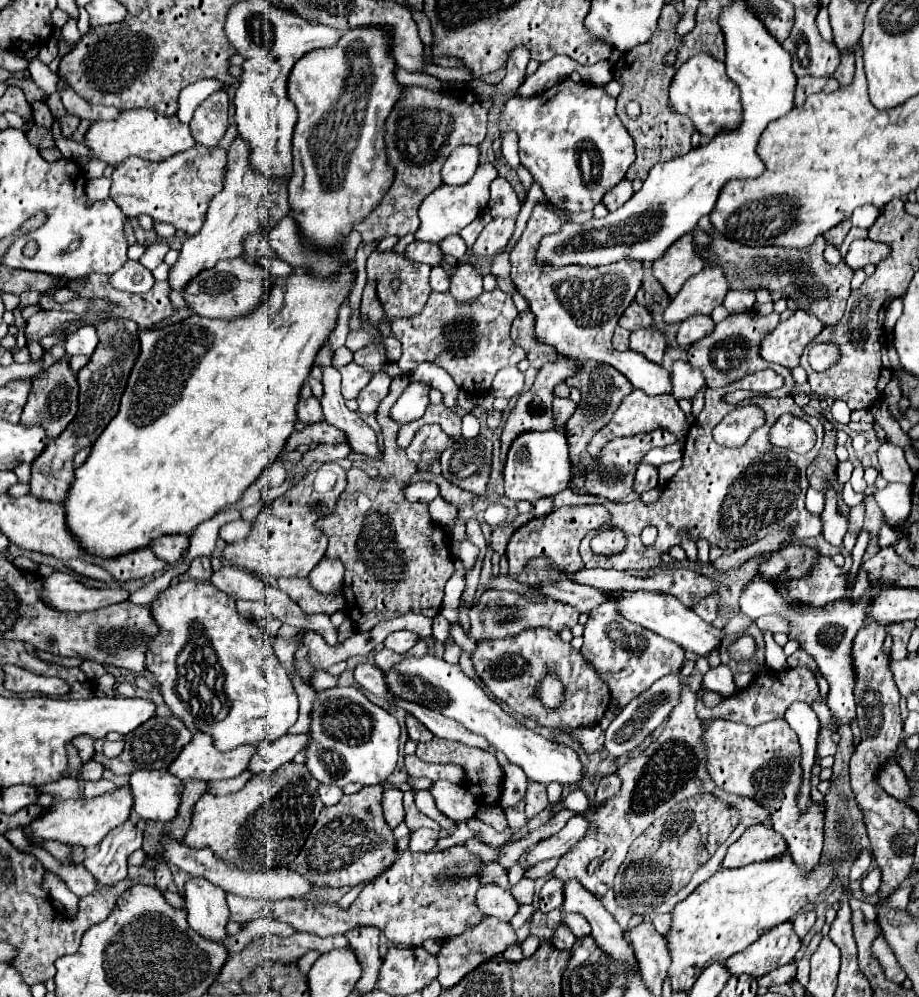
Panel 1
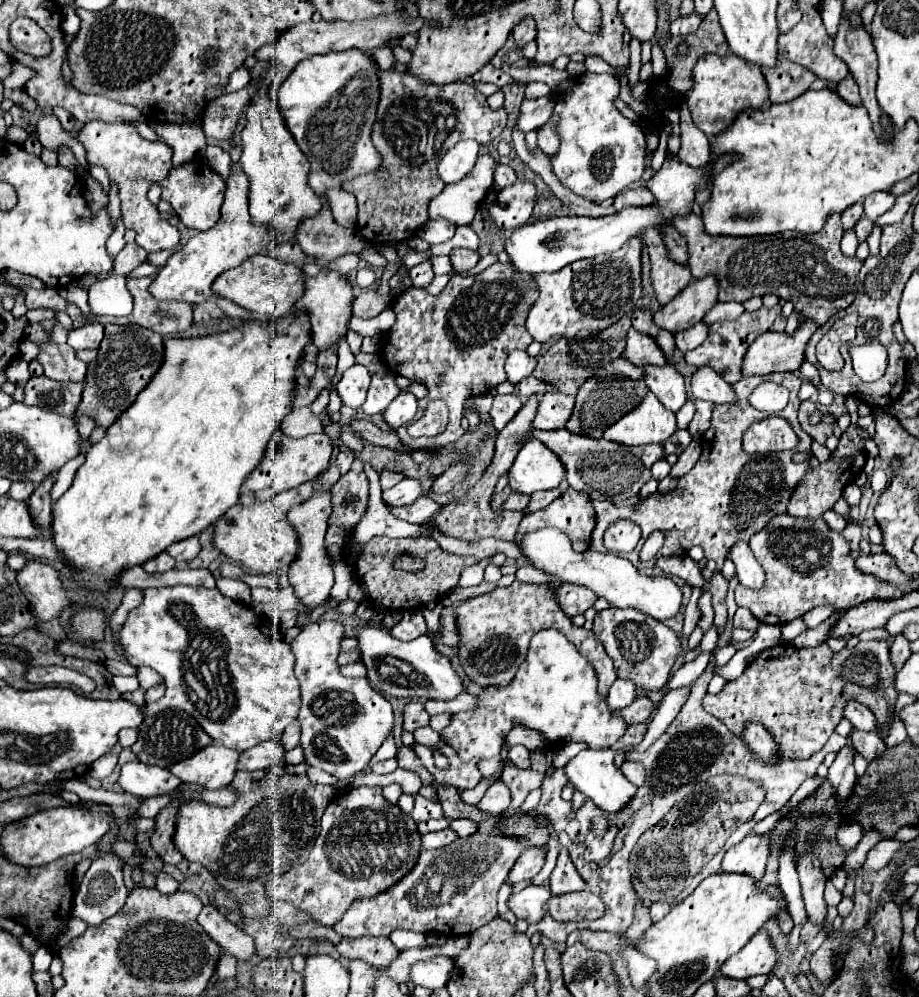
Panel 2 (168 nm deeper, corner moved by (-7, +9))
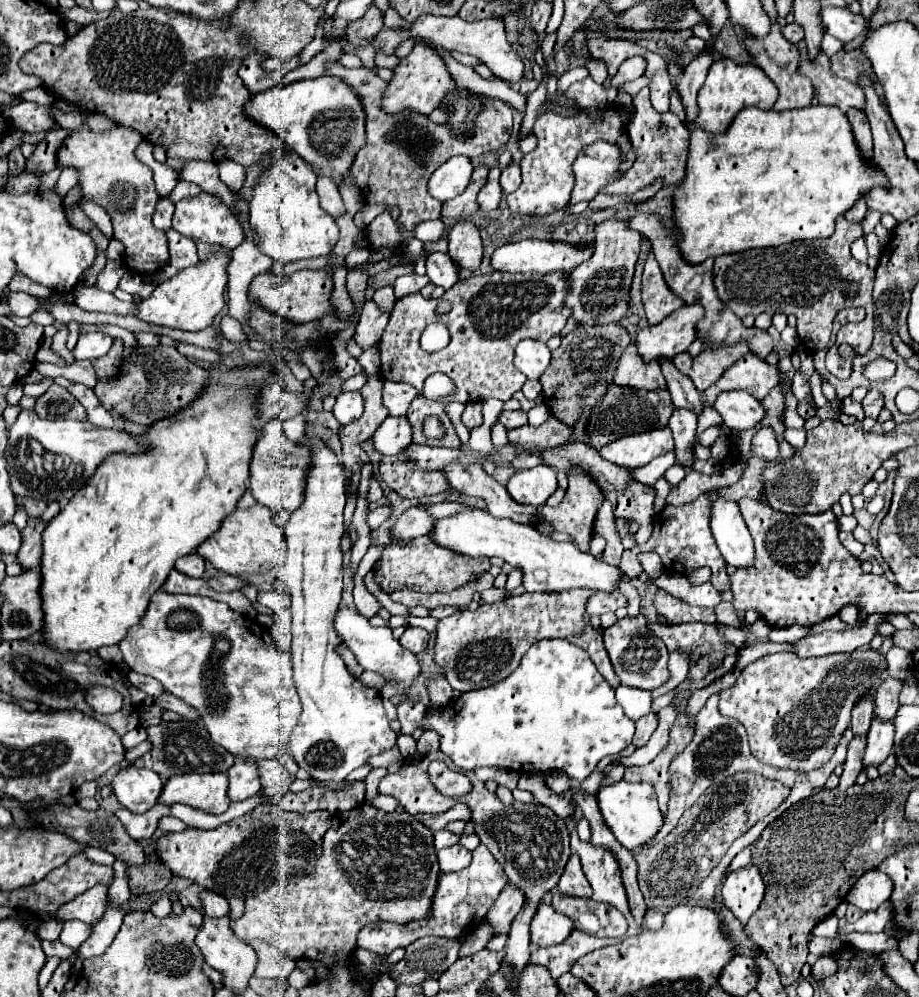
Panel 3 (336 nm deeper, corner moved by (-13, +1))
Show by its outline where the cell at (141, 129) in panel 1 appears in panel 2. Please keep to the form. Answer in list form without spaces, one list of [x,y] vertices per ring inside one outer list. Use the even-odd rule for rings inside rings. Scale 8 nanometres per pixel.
[[[92,120],[78,128],[76,140],[86,148],[88,164],[96,164],[106,168],[110,180],[118,186],[122,220],[126,228],[136,232],[136,244],[146,252],[168,250],[180,242],[180,232],[176,226],[166,222],[158,208],[148,202],[146,192],[152,184],[164,180],[172,168],[172,148],[164,142],[148,142],[144,140],[134,126],[130,124],[108,124],[102,120]]]

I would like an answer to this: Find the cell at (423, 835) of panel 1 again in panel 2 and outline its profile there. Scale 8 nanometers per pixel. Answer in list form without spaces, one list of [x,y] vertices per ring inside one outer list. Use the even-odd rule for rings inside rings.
[[[450,828],[440,830],[440,832],[430,832],[430,834],[424,834],[422,836],[422,848],[426,848],[426,850],[438,850],[438,848],[448,846],[456,838],[458,838],[456,832],[450,830]]]

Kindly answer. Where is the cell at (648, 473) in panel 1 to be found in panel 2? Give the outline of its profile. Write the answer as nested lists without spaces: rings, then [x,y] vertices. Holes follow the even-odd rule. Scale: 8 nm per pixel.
[[[662,458],[662,460],[658,460],[658,462],[654,462],[654,466],[652,466],[652,478],[656,478],[656,480],[662,480],[662,478],[666,478],[668,474],[670,474],[670,464]]]

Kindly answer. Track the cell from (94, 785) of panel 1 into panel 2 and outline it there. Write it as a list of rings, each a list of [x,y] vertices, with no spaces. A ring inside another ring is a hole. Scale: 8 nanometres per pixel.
[[[162,796],[162,798],[148,798],[146,802],[142,802],[142,806],[140,806],[140,810],[138,810],[138,814],[140,816],[150,816],[150,818],[154,818],[166,804],[170,802],[170,796]]]

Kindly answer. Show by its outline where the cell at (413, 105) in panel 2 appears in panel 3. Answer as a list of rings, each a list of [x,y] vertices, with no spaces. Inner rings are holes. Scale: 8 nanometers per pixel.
[[[334,66],[330,68],[330,72],[326,74],[334,74],[334,76],[340,76],[344,78],[348,84],[352,84],[352,88],[358,92],[358,96],[362,96],[362,104],[366,104],[366,146],[358,152],[354,164],[352,164],[352,170],[350,170],[350,176],[346,178],[346,182],[354,182],[356,188],[360,190],[362,194],[362,200],[364,204],[382,204],[384,206],[384,212],[378,214],[368,226],[366,226],[366,238],[368,238],[368,244],[372,250],[376,248],[400,248],[408,238],[414,236],[414,230],[418,224],[426,222],[426,220],[436,220],[440,218],[440,208],[442,208],[442,202],[432,198],[430,192],[428,192],[428,180],[432,176],[432,172],[442,164],[446,162],[448,158],[452,156],[468,156],[468,158],[476,158],[476,156],[482,156],[486,152],[496,152],[498,148],[504,148],[506,142],[510,140],[510,134],[512,134],[512,108],[498,100],[498,98],[488,98],[488,96],[482,96],[480,102],[482,102],[482,112],[480,116],[476,118],[476,122],[472,124],[470,130],[454,130],[450,124],[436,124],[432,122],[428,116],[424,114],[418,114],[414,110],[402,110],[402,112],[396,112],[396,114],[388,114],[382,110],[382,96],[388,88],[388,82],[386,80],[380,80],[380,76],[370,70],[370,68],[360,68],[360,70],[346,70],[344,66]],[[390,206],[398,206],[400,210],[400,216],[398,216],[398,222],[392,218],[390,214]]]

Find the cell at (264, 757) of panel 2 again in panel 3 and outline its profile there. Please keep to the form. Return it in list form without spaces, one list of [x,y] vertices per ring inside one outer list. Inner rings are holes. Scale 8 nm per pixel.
[[[236,758],[236,764],[228,770],[228,780],[230,780],[228,796],[234,802],[246,800],[246,798],[258,794],[262,788],[258,766],[254,762],[248,762],[242,758]]]

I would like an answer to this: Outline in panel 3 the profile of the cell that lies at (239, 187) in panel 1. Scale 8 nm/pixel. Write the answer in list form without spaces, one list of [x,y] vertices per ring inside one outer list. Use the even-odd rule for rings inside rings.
[[[222,248],[222,250],[212,252],[212,256],[208,256],[206,260],[200,260],[196,266],[180,270],[170,280],[158,284],[150,298],[140,302],[138,318],[152,322],[152,324],[190,330],[190,332],[208,328],[212,324],[212,320],[224,308],[224,288],[228,284],[230,260],[232,260],[232,252]]]

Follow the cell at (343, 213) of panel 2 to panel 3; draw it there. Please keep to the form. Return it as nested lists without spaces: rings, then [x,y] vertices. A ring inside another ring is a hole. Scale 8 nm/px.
[[[318,178],[318,184],[316,184],[316,190],[320,194],[320,206],[334,214],[336,218],[344,216],[346,214],[346,206],[344,206],[344,200],[340,196],[340,190],[336,186],[336,182],[332,182],[330,178]]]

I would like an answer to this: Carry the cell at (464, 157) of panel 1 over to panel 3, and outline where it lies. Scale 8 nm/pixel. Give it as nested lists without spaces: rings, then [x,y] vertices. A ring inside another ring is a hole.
[[[454,156],[448,162],[444,162],[430,176],[428,190],[440,202],[456,198],[458,194],[462,194],[466,190],[472,172],[474,172],[474,166],[472,166],[470,158],[466,158],[466,156]]]

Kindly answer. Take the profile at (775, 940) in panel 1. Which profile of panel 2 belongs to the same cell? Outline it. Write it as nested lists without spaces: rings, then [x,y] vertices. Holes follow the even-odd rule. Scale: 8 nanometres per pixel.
[[[758,932],[740,952],[730,956],[722,966],[720,974],[726,978],[746,980],[756,974],[768,974],[776,962],[776,950],[766,932]]]

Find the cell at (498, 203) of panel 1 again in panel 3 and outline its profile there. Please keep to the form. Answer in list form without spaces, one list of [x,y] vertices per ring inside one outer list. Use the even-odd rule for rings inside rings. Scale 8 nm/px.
[[[512,164],[506,170],[502,170],[500,186],[502,186],[504,194],[510,194],[510,192],[514,192],[520,186],[520,166],[518,164]]]

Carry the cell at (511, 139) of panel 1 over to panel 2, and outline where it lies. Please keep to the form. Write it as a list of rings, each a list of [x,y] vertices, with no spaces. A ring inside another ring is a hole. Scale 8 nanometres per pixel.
[[[531,82],[526,85],[525,98],[537,99],[551,92],[549,86],[543,82]]]

